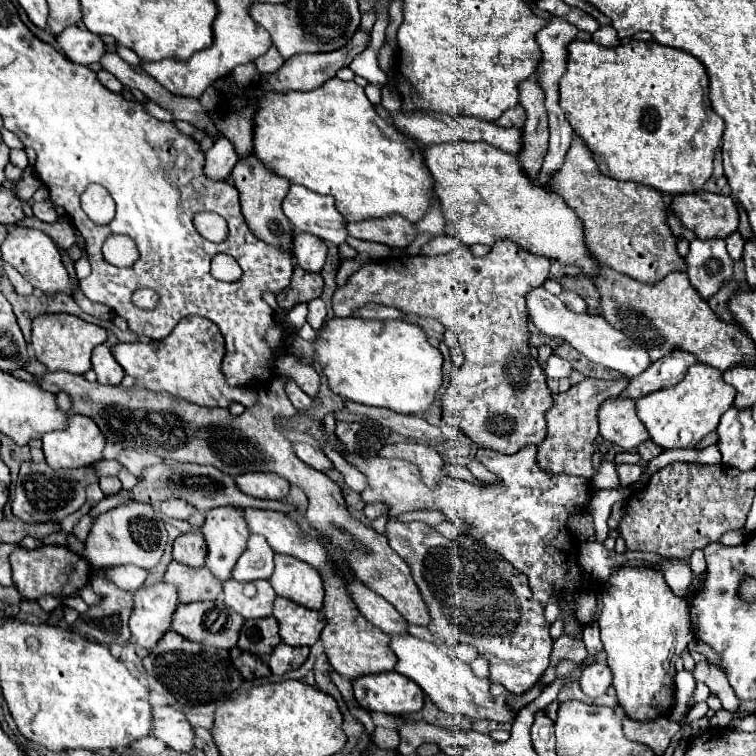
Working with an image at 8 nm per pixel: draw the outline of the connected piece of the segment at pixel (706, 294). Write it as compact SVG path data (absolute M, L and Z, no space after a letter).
M695 239L689 247L689 255L685 257L685 267L693 289L705 301L733 277L733 259L725 249L723 239Z

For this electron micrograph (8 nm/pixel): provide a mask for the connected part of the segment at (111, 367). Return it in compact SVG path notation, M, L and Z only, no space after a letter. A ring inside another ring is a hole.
M97 345L93 349L93 371L97 373L97 381L101 385L119 385L121 379L125 377L125 371L121 369L121 365L115 361L111 347Z

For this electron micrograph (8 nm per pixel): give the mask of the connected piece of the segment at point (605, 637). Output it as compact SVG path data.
M623 565L603 589L603 611L597 619L607 663L613 671L613 687L619 705L631 719L647 721L663 717L673 705L675 661L693 639L689 605L671 593L663 573L653 565Z

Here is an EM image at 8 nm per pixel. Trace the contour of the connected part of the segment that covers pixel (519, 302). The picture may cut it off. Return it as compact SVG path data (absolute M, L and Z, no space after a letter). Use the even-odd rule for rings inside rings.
M511 239L497 241L489 255L473 257L467 245L461 245L445 255L417 255L417 257L391 257L385 261L365 263L359 271L355 271L347 285L337 289L333 295L333 311L337 317L351 317L355 309L365 307L369 303L395 307L405 313L435 317L447 329L455 331L459 347L465 353L465 363L455 369L451 385L443 397L443 413L445 421L453 427L461 427L467 439L475 443L479 449L493 449L499 453L517 453L525 449L525 445L539 445L545 439L545 411L553 405L553 397L547 389L547 377L539 367L537 359L529 353L529 329L527 329L527 307L525 295L541 287L549 273L549 259L541 255L533 255L527 249L521 249Z

